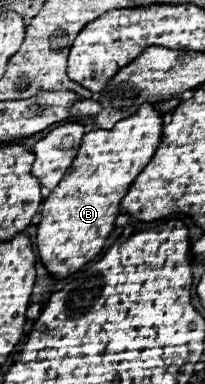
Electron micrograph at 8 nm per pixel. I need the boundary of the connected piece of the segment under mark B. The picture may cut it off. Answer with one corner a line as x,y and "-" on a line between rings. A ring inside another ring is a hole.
146,102
132,116
118,120
112,130
96,128
84,134
70,170
42,202
36,246
52,276
68,278
100,254
114,228
116,216
120,214
120,200
154,156
162,128
162,116
150,102

